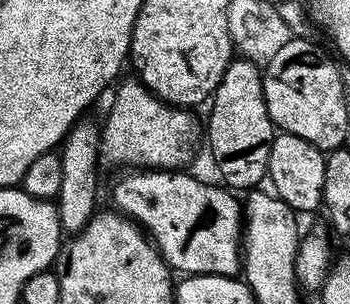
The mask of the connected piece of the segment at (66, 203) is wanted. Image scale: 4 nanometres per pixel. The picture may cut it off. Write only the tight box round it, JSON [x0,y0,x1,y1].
[56,119,102,235]

